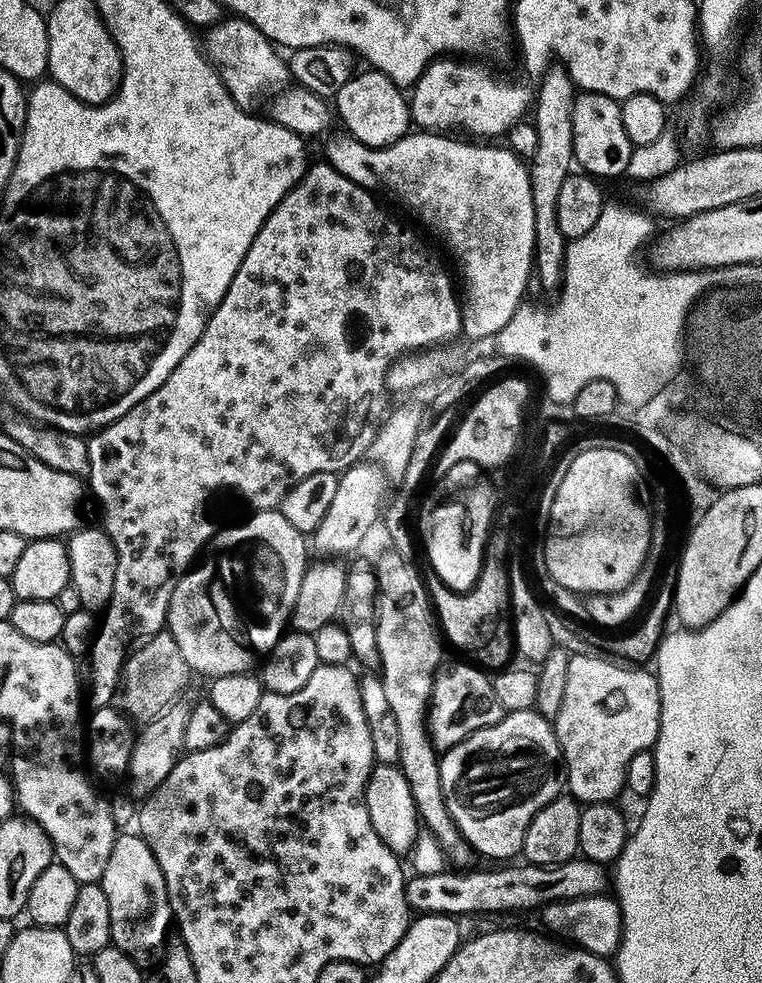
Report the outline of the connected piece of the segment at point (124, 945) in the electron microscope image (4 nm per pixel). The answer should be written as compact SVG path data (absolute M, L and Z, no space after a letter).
M121 831L117 835L114 850L110 850L106 870L98 883L106 894L106 902L110 902L112 944L130 954L136 964L152 966L159 961L166 947L170 936L168 924L170 928L174 913L172 903L168 901L166 878L162 874L162 866L158 866L158 858L154 858L144 837L132 832Z

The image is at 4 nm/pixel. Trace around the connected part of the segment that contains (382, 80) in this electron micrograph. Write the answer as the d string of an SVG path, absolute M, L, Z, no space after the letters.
M375 70L367 71L357 71L356 75L350 77L346 82L346 86L342 86L342 90L338 90L338 94L334 97L334 112L339 123L344 123L343 131L347 135L354 137L368 148L385 148L408 135L410 125L413 123L410 100L402 91L400 85L394 83L389 76Z

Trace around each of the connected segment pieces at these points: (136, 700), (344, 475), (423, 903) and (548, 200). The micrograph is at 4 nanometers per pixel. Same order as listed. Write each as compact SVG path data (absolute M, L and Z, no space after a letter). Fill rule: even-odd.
M167 630L156 632L138 644L124 657L114 704L129 721L143 726L163 715L176 700L185 695L184 687L188 684L190 669L186 658L182 658L182 650L178 650L178 642L174 642L171 632Z
M356 462L349 465L340 475L334 499L330 503L322 522L311 533L310 546L316 553L332 554L336 548L335 536L362 536L368 533L382 514L386 477L377 463ZM381 506L381 510L380 510Z
M575 857L565 863L555 865L538 865L523 863L522 866L498 866L496 870L474 870L464 874L443 870L432 875L411 875L404 885L404 897L408 902L409 909L422 914L455 915L474 914L476 912L506 912L508 910L535 910L543 908L552 902L578 899L584 896L601 895L606 886L605 867L596 864L583 857Z
M556 64L546 73L540 84L536 112L532 116L538 134L538 148L529 163L529 197L532 209L532 243L535 246L533 260L536 282L542 289L555 293L563 283L564 256L567 240L558 228L557 202L565 178L571 173L573 154L572 108L576 87L563 65Z

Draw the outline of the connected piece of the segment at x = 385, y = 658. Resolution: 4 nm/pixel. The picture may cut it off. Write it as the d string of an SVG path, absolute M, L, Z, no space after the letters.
M393 548L386 549L374 562L377 585L376 652L380 677L390 710L397 719L399 736L398 767L410 782L417 815L442 849L450 851L463 845L441 788L438 750L428 736L427 709L435 674L439 671L442 645L423 577Z

